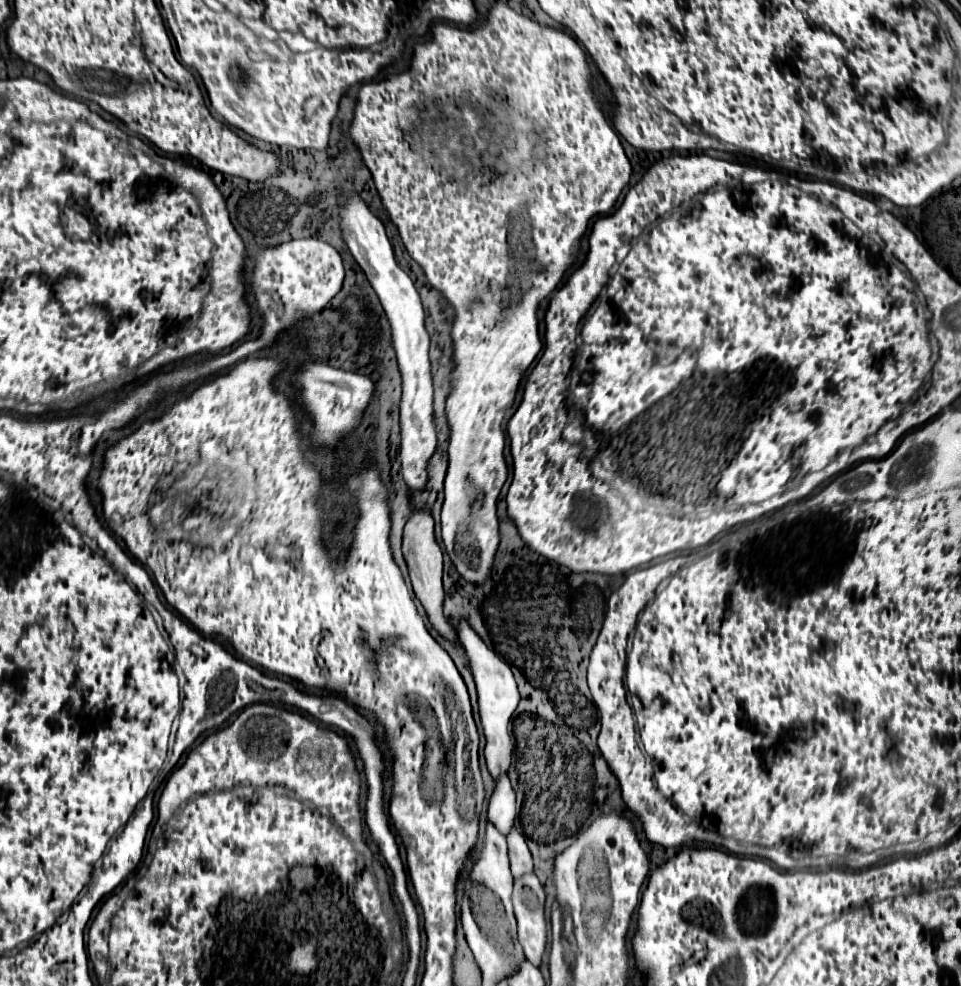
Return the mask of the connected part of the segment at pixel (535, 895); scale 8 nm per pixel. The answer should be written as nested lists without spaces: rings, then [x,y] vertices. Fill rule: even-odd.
[[[534,873],[514,881],[512,901],[518,919],[518,941],[526,951],[526,959],[540,967],[546,951],[546,893]]]

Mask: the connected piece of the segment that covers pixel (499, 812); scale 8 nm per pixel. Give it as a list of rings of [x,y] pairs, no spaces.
[[[502,777],[500,781],[496,781],[496,789],[494,789],[494,795],[492,795],[490,807],[488,807],[488,819],[502,835],[506,835],[506,833],[510,833],[510,829],[514,829],[516,795],[514,795],[514,789],[512,789],[508,777]]]

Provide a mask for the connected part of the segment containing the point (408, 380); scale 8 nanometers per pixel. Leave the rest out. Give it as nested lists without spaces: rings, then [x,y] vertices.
[[[346,195],[346,205],[340,213],[340,225],[344,239],[366,273],[370,285],[374,287],[384,313],[390,321],[392,329],[392,345],[398,359],[398,369],[402,375],[402,401],[400,401],[400,459],[402,459],[402,477],[406,485],[414,491],[422,491],[428,483],[426,465],[436,451],[436,425],[434,425],[434,409],[432,409],[432,377],[430,377],[430,361],[428,347],[430,337],[424,329],[424,309],[420,303],[420,295],[412,283],[412,279],[398,267],[394,261],[392,245],[384,233],[384,225],[380,219],[366,207],[366,203],[356,195]]]

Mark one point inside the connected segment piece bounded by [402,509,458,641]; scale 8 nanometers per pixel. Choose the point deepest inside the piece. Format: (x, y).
(424, 558)

